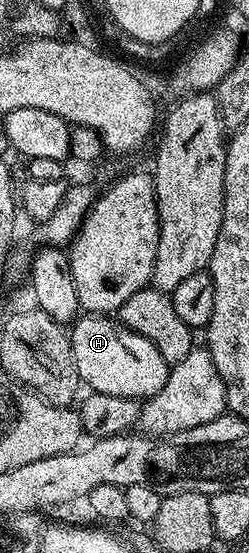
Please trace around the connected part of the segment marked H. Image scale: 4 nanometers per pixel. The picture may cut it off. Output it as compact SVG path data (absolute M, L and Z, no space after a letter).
M76 317L69 337L79 381L94 393L146 400L161 392L169 369L167 361L153 344L149 344L149 340L145 340L145 336L134 334L114 317Z

